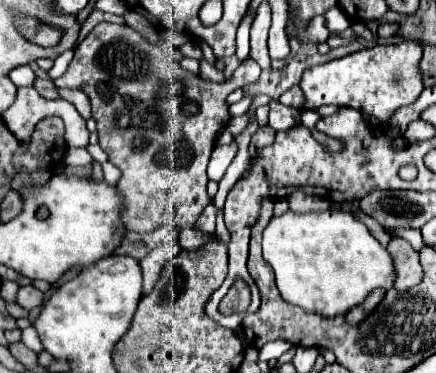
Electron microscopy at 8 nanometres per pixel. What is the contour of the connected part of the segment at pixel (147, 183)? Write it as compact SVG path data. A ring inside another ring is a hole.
M98 23L98 25L86 35L86 39L78 43L78 47L74 49L74 59L70 61L68 71L66 71L60 79L56 79L54 83L56 83L56 87L72 87L72 89L78 89L78 87L80 87L80 89L84 89L84 93L88 95L88 99L90 99L90 103L92 103L92 119L98 123L100 147L108 153L110 161L122 171L122 179L118 181L118 193L120 193L120 197L122 197L122 213L120 213L120 217L122 217L124 227L128 227L130 231L136 231L136 233L146 233L146 231L152 231L152 229L156 229L156 227L160 227L160 225L180 227L180 247L182 247L182 249L196 249L196 251L198 251L198 249L202 249L204 245L210 243L208 239L202 239L202 237L200 237L202 233L196 233L194 221L196 221L196 217L200 215L200 211L210 203L210 197L208 197L208 193L206 193L206 183L208 183L206 165L208 165L210 153L212 153L212 149L214 149L214 137L216 137L216 133L218 133L222 127L226 127L226 123L230 121L226 97L228 97L234 89L258 81L260 71L262 71L262 69L260 69L260 65L258 65L254 59L246 59L246 61L242 61L240 67L234 71L234 75L230 77L230 81L224 81L224 83L210 83L210 81L206 81L206 79L202 79L202 77L198 77L198 75L192 75L192 73L184 71L168 53L164 53L160 47L148 43L148 41L146 41L138 31L134 31L132 27L128 27L128 25L116 25L116 23ZM174 87L182 87L178 95L176 95Z

